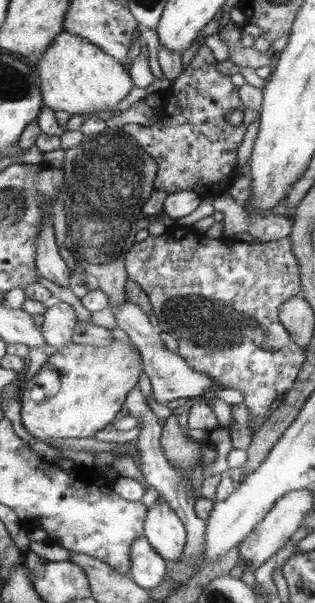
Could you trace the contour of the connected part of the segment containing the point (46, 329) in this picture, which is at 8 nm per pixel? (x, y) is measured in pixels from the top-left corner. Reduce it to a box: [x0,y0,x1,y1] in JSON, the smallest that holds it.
[39,301,78,349]

